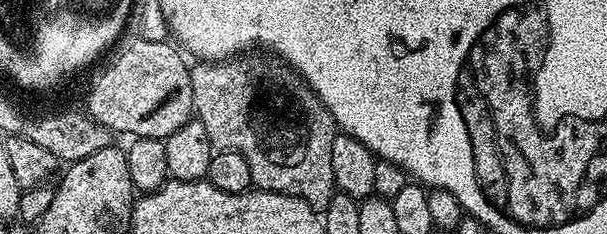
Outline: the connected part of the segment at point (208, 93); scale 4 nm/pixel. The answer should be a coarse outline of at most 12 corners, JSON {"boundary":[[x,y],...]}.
{"boundary":[[281,57],[191,68],[211,145],[259,190],[321,195],[336,126]]}

